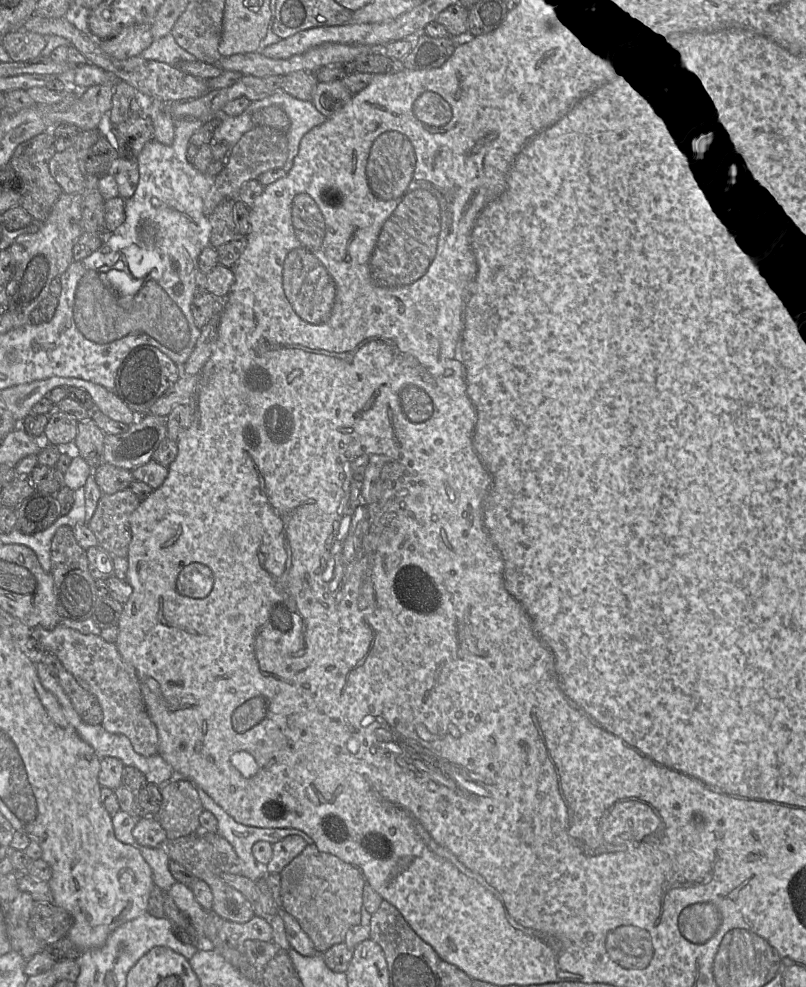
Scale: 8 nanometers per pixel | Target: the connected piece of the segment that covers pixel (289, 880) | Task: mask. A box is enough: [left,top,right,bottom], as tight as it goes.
[280,843,365,953]

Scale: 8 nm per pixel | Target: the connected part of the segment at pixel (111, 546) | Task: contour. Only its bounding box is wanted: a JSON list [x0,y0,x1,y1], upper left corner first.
[87,487,141,557]

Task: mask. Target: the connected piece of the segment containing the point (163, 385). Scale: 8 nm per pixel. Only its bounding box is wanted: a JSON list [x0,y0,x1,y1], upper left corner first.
[114,345,182,414]

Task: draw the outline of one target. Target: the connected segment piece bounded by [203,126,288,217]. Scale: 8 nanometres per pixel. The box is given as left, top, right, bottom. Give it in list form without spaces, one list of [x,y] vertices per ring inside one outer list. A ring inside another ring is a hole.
[[[254,126],[247,131],[231,149],[223,170],[214,177],[213,186],[204,198],[203,213],[209,216],[216,206],[225,199],[238,199],[242,185],[273,169],[282,168],[288,156],[287,132],[268,126]]]

